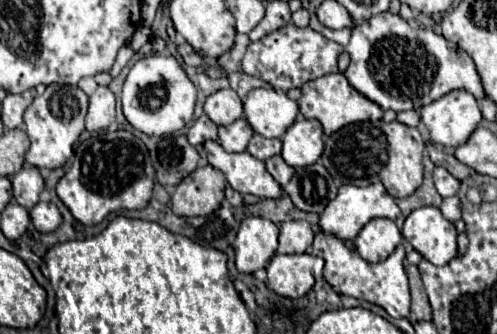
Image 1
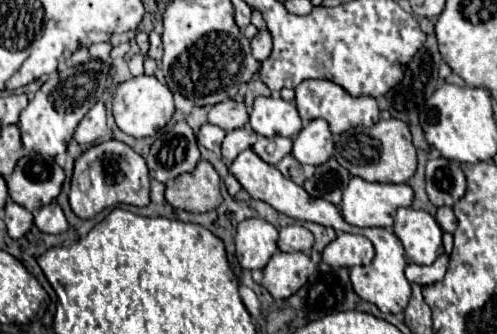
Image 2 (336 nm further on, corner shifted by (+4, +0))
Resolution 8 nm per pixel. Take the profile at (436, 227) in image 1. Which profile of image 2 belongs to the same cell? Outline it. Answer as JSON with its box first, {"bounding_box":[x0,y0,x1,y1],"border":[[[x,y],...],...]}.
{"bounding_box":[392,208,444,264],"border":[[[400,208],[392,228],[414,264],[432,264],[444,252],[442,228],[424,210]]]}

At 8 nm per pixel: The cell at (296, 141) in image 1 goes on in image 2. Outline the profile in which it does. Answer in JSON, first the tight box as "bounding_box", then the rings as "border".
{"bounding_box":[292,120,334,166],"border":[[[312,120],[308,122],[300,134],[294,138],[294,148],[292,156],[300,164],[310,164],[310,166],[320,166],[328,162],[328,158],[334,152],[334,142],[332,142],[332,132],[326,120]]]}

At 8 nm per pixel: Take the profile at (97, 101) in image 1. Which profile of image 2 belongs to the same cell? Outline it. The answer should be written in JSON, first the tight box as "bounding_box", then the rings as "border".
{"bounding_box":[74,102,106,144],"border":[[[96,102],[96,106],[90,108],[90,112],[78,124],[74,140],[78,144],[94,144],[104,134],[106,134],[106,108],[102,102]]]}

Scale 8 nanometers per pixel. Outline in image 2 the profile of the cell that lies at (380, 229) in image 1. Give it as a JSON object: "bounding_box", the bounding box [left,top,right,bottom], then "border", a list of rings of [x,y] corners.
{"bounding_box":[322,234,374,266],"border":[[[338,234],[336,240],[332,240],[322,250],[322,260],[330,266],[366,266],[374,258],[374,246],[368,238],[358,234]]]}

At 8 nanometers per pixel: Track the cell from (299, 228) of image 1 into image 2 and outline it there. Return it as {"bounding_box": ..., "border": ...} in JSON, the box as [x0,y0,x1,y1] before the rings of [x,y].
{"bounding_box":[278,224,314,254],"border":[[[292,224],[286,228],[280,228],[280,238],[278,238],[278,248],[282,252],[304,252],[308,254],[314,246],[314,236],[308,228],[300,224]]]}

